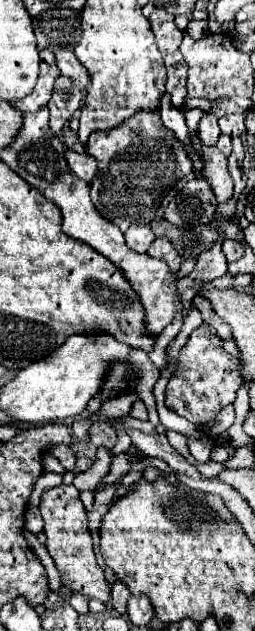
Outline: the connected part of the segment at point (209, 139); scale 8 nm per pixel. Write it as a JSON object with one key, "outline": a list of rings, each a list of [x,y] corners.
{"outline":[[[204,114],[204,118],[200,120],[198,134],[200,134],[202,144],[206,144],[206,146],[216,146],[216,142],[218,142],[220,128],[218,128],[216,120],[218,120],[218,118],[216,118],[214,114]]]}

